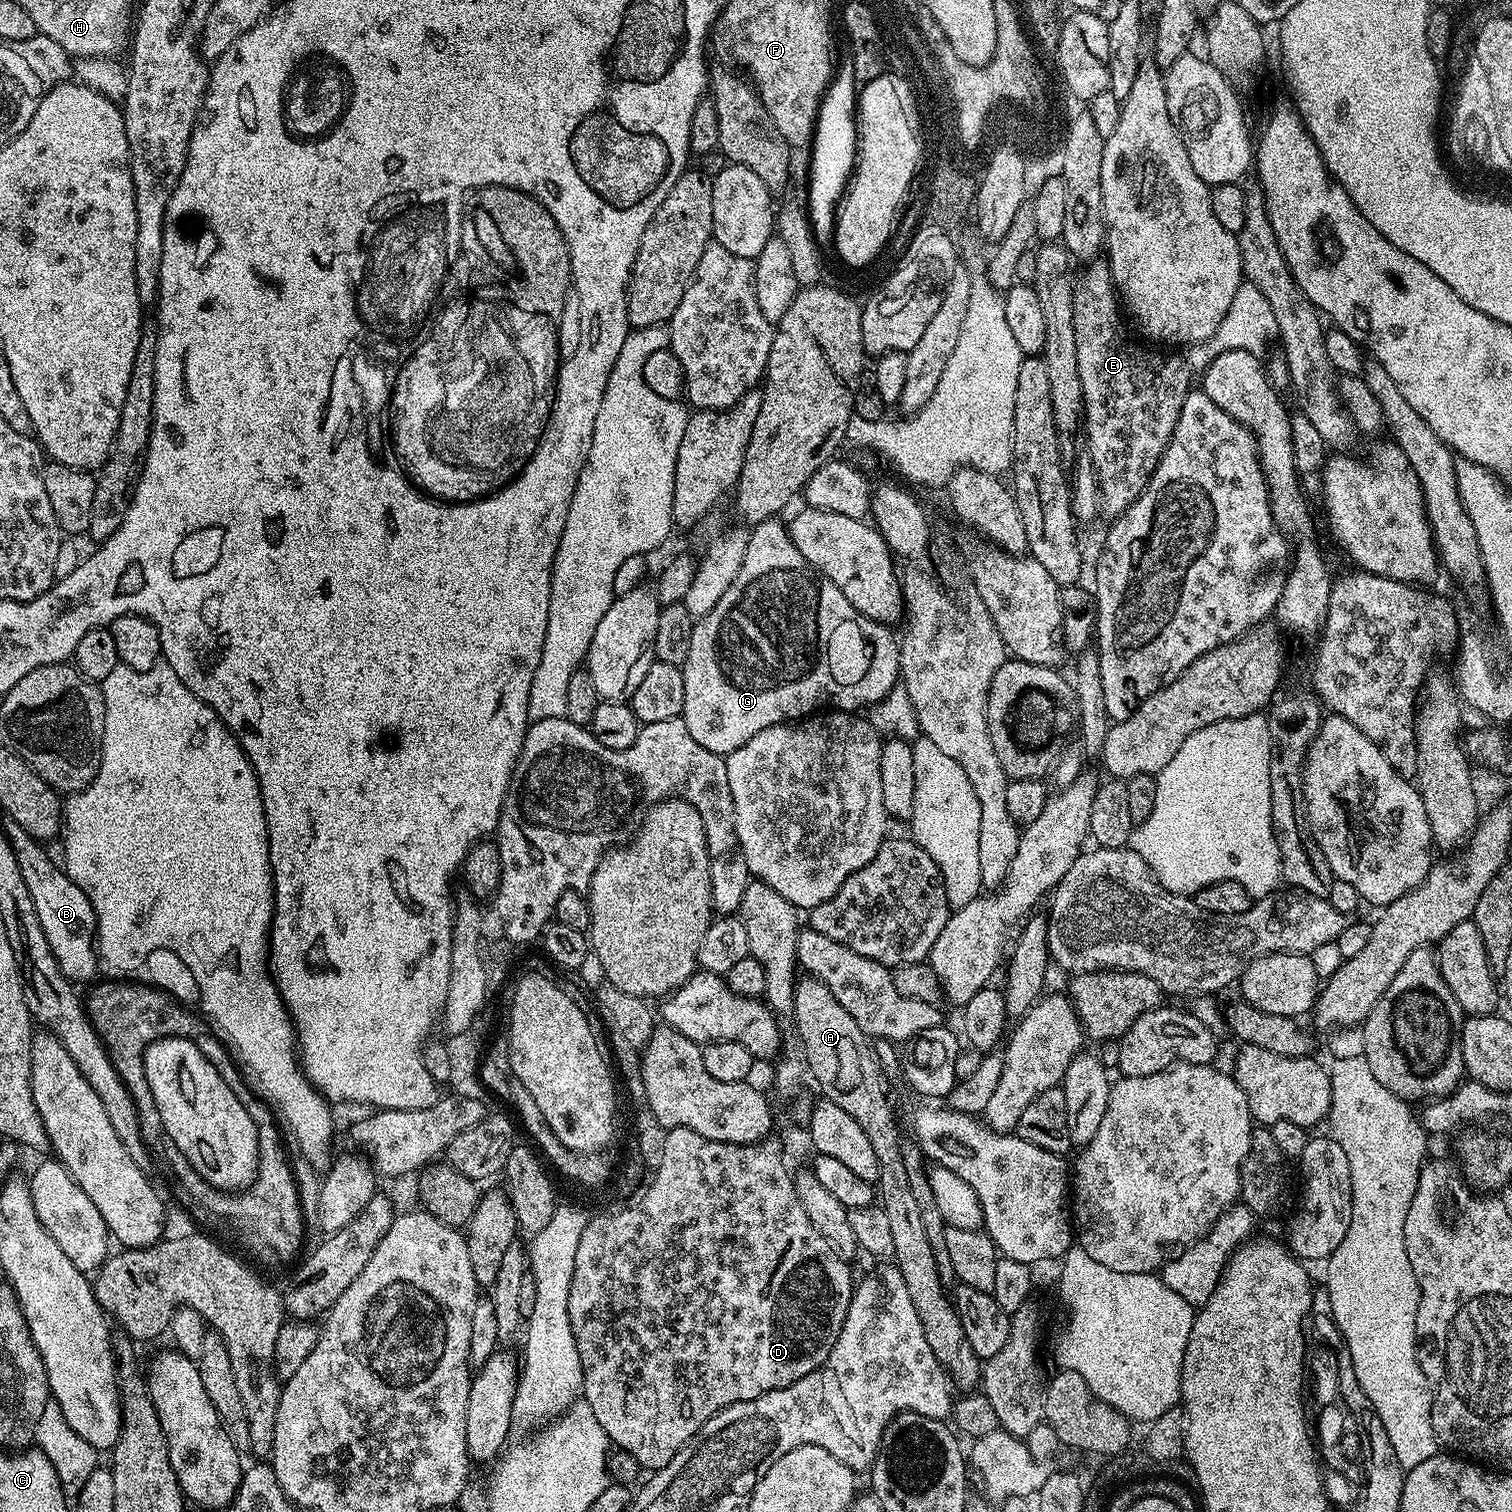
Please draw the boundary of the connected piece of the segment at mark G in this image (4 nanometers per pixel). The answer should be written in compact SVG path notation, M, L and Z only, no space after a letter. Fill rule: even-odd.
M776 518L764 520L751 529L752 533L750 531L747 533L746 558L742 558L742 570L738 570L738 578L730 582L730 590L726 590L726 594L718 598L718 606L714 606L710 614L699 617L693 623L690 654L686 654L686 662L682 665L686 682L686 702L682 719L686 730L690 730L690 735L694 737L694 742L698 742L698 746L725 758L734 750L738 750L738 746L746 746L746 742L750 742L754 734L762 734L762 730L775 724L803 720L827 708L856 714L869 706L879 705L887 701L884 699L891 694L895 684L897 687L900 680L900 645L897 633L892 633L894 631L889 625L880 624L859 613L830 578L824 577L808 564L806 558L798 552L797 546L791 541L787 527L783 523L780 525L780 522Z

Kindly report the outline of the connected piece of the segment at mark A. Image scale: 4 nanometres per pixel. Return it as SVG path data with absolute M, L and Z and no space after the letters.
M810 975L796 981L790 1019L796 1023L796 1036L804 1047L802 1060L807 1075L809 1072L820 1087L819 1095L834 1102L834 1106L842 1106L842 1110L846 1110L846 1114L862 1126L862 1132L870 1138L870 1146L874 1146L880 1171L878 1204L886 1210L890 1234L894 1238L891 1259L902 1274L902 1282L906 1282L906 1290L910 1290L910 1302L914 1302L914 1310L918 1310L926 1342L930 1342L934 1358L938 1358L957 1389L975 1389L972 1387L975 1384L977 1387L982 1380L982 1361L974 1354L970 1342L966 1342L966 1330L962 1330L955 1303L944 1297L945 1289L934 1262L934 1252L930 1250L926 1230L922 1227L922 1213L918 1211L914 1190L910 1190L905 1149L900 1148L900 1130L896 1126L892 1104L888 1101L888 1084L884 1081L886 1072L880 1067L873 1041L864 1033L862 1026L850 1018L850 1013L838 1003L838 998L826 990L824 983Z

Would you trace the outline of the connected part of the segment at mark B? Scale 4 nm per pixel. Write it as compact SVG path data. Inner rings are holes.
M5 819L2 831L16 851L18 870L22 870L22 882L26 882L26 890L30 890L30 898L34 902L34 910L38 914L38 922L42 922L42 930L46 934L46 942L50 942L50 950L58 962L60 972L73 982L88 980L96 972L98 953L96 950L96 915L90 906L90 898L68 877L59 863L52 861L45 845L35 840L18 822Z

